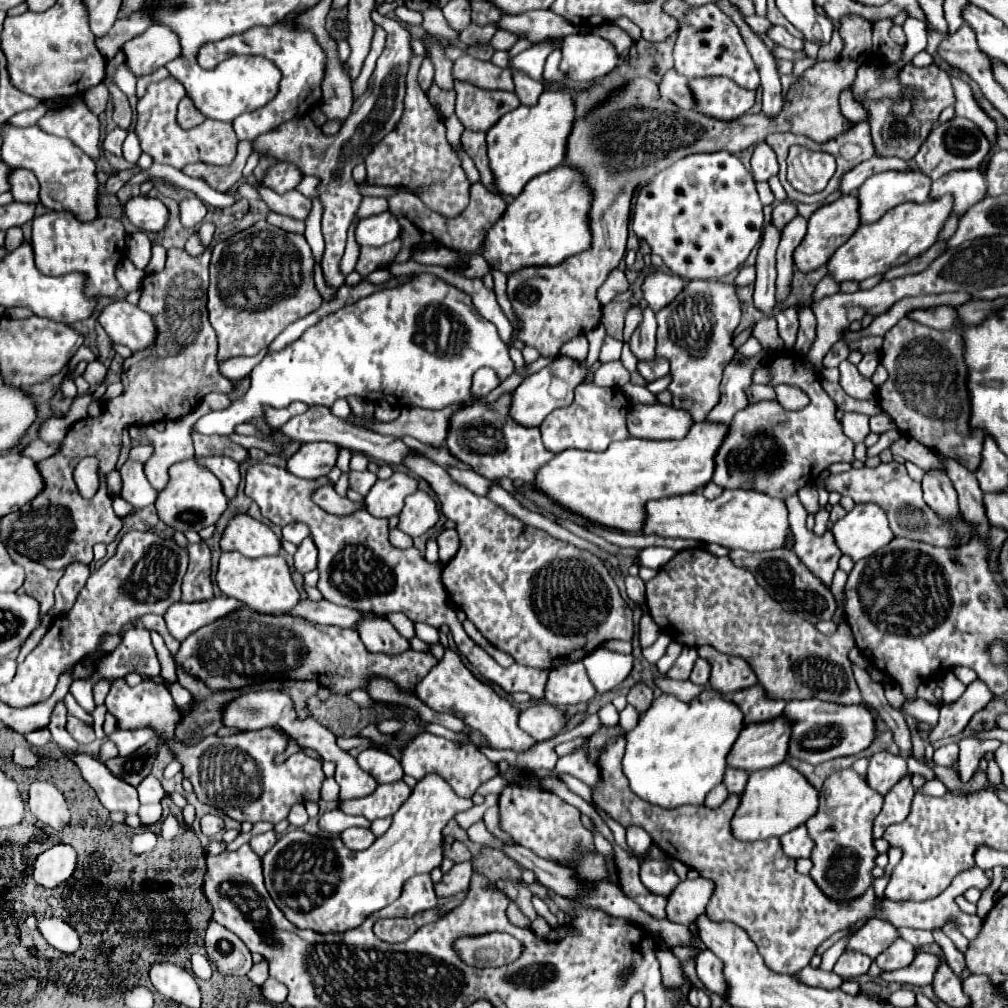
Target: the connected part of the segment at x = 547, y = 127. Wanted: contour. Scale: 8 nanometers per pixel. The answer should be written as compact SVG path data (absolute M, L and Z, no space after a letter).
M542 92L538 102L534 106L518 106L516 110L504 114L488 132L488 156L490 156L490 170L494 174L494 188L502 196L518 196L528 180L532 180L538 174L554 170L564 160L566 150L566 138L570 134L572 122L574 122L574 102L566 92Z

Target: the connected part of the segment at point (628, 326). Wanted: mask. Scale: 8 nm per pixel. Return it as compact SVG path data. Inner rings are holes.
M633 306L625 316L623 341L629 342L632 332L638 328L642 321L642 309L638 306Z

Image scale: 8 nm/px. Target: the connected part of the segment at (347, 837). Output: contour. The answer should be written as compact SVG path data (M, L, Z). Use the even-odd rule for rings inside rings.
M348 828L340 834L342 842L352 848L352 850L364 850L364 848L370 848L376 840L376 836L368 830L368 828Z

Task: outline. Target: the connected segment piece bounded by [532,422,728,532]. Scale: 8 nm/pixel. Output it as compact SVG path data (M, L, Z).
M696 422L692 424L690 432L682 440L638 440L628 438L622 442L612 442L604 452L588 452L588 450L564 450L556 454L548 464L544 464L534 482L532 488L552 502L556 502L560 508L582 516L588 522L600 524L604 528L614 528L620 532L640 532L644 522L644 504L648 500L668 498L676 494L686 494L700 490L706 482L712 480L714 472L714 456L720 448L728 426L714 424L714 422Z

